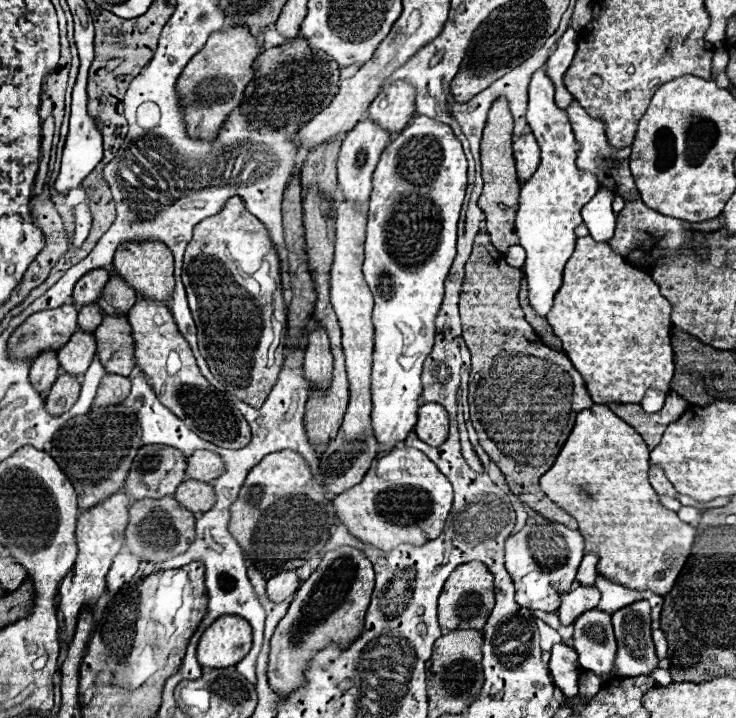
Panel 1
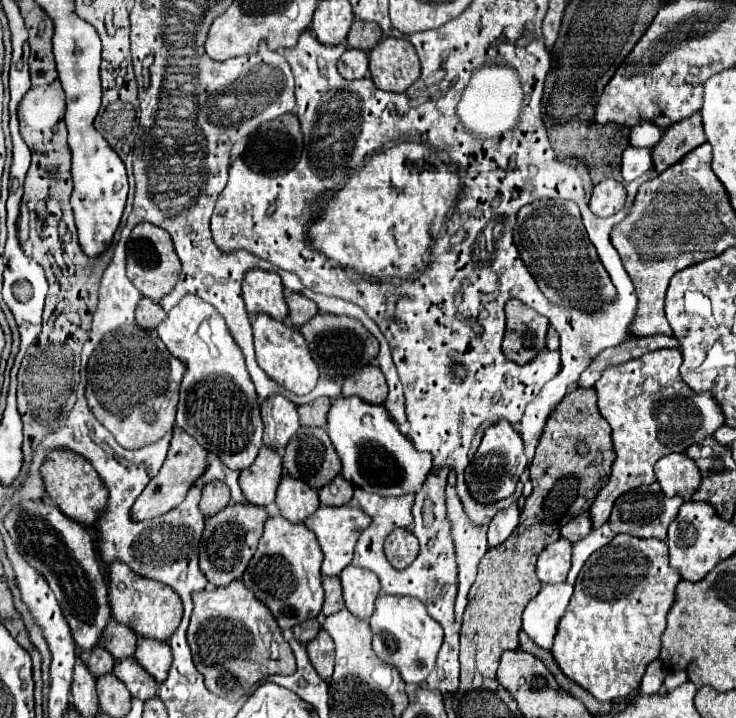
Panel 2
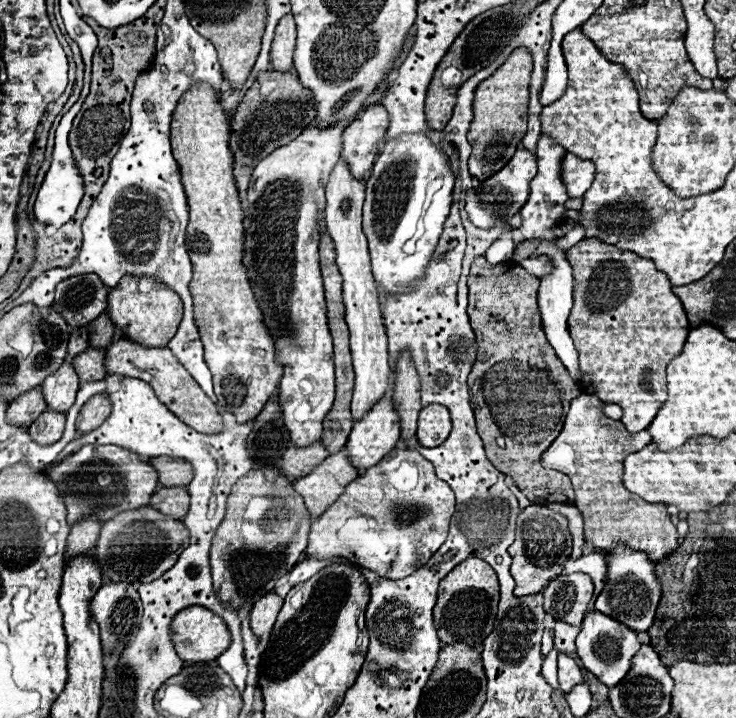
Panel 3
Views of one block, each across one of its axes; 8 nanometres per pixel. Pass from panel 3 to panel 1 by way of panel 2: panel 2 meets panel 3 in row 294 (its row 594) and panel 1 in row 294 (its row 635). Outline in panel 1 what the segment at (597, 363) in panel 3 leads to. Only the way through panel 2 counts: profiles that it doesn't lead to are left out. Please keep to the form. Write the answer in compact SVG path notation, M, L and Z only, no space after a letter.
M586 236L576 240L576 250L564 266L564 282L556 292L548 320L554 334L562 340L566 356L582 374L594 404L640 404L648 390L670 392L674 376L670 310L670 302L660 294L660 286L648 272L630 266L620 254L614 254L608 242L596 242Z

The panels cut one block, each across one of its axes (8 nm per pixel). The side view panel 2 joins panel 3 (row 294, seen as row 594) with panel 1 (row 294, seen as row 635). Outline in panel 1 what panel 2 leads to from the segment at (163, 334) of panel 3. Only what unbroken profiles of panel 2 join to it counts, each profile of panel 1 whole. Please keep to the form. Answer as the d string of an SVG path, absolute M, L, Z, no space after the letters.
M128 242L122 244L114 254L114 272L128 282L128 286L134 286L134 292L140 298L156 300L156 302L168 302L172 298L174 290L174 256L172 252L160 244L160 242Z

